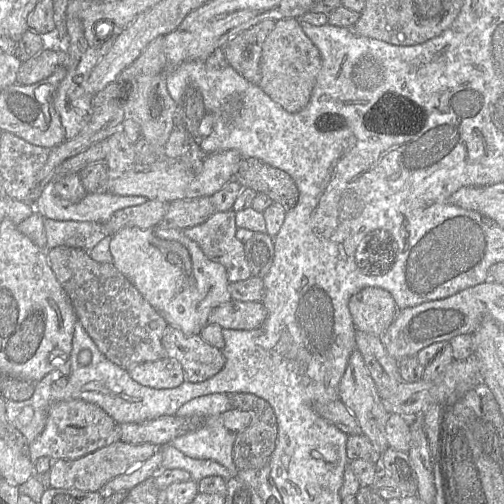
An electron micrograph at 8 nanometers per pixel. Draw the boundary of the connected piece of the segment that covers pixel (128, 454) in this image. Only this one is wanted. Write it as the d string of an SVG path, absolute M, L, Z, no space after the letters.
M118 440L78 459L58 459L50 467L49 486L51 488L99 491L112 478L140 466L158 448L159 446L151 443L129 444Z

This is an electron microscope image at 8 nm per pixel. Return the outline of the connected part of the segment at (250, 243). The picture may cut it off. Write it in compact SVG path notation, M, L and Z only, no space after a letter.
M255 233L244 243L245 256L252 276L264 278L274 259L274 239L266 233Z

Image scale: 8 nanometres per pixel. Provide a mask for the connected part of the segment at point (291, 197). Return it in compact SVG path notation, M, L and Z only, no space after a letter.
M243 158L237 166L234 180L243 188L267 195L286 213L298 202L299 191L292 177L257 158Z

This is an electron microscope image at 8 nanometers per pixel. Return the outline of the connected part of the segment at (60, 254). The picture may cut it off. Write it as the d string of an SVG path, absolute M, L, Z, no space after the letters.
M69 246L52 248L47 251L47 257L58 282L73 304L78 320L107 359L129 370L137 364L166 357L161 340L168 323L113 263L99 263L93 260L87 251Z

